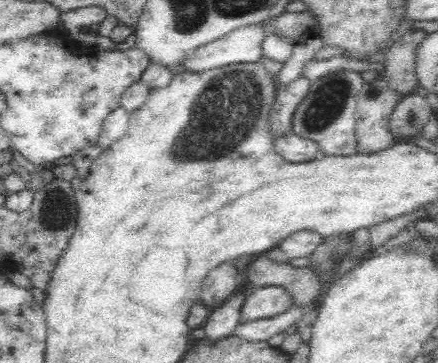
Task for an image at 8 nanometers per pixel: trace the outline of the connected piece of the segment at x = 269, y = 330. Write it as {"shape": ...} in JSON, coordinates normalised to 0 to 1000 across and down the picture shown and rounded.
{"shape":[[[667,837],[658,857],[621,876],[546,884],[530,906],[527,920],[571,942],[610,939],[635,915],[678,893],[689,879],[694,860],[689,848]]]}

